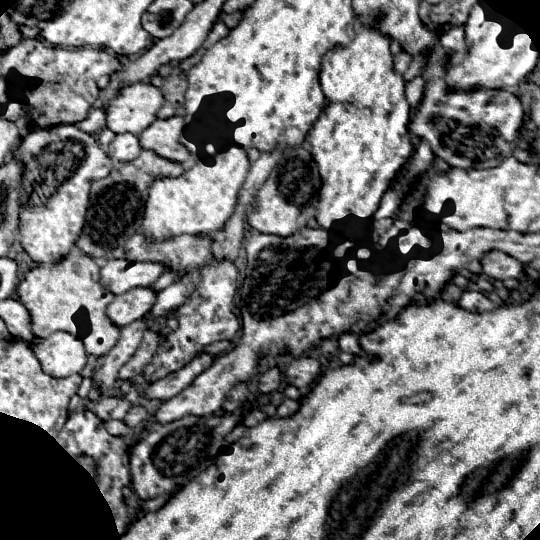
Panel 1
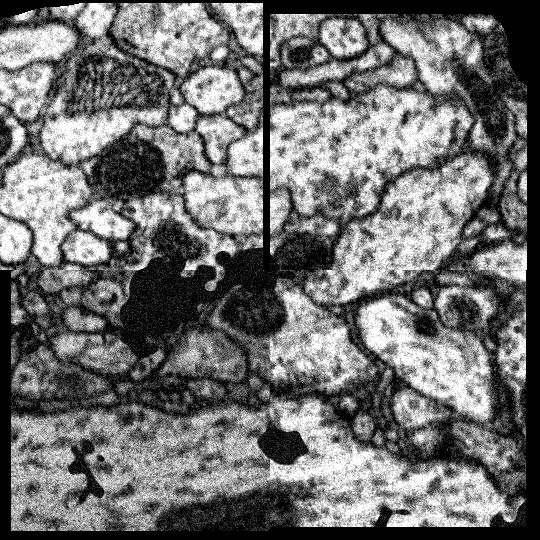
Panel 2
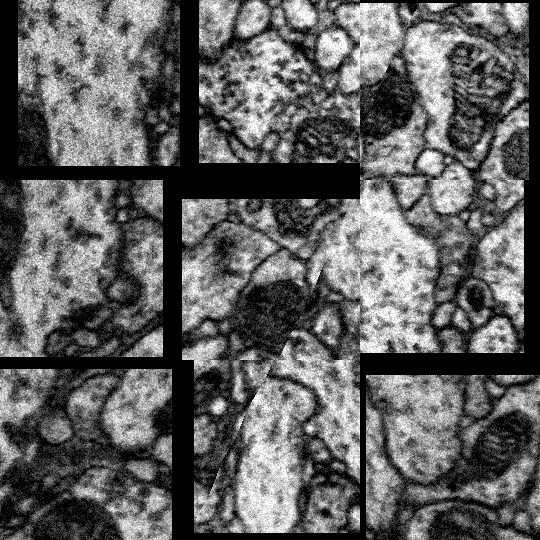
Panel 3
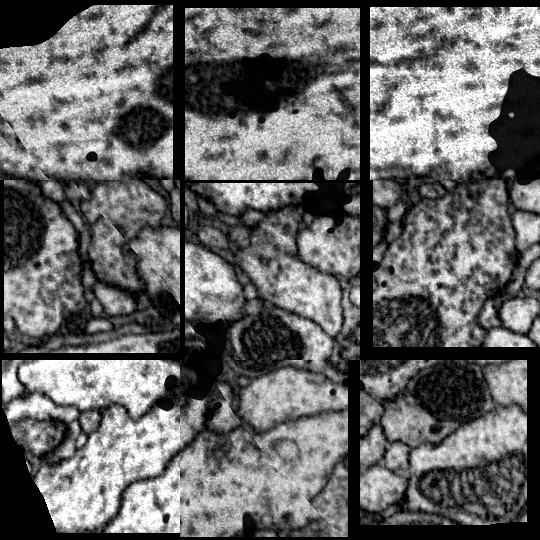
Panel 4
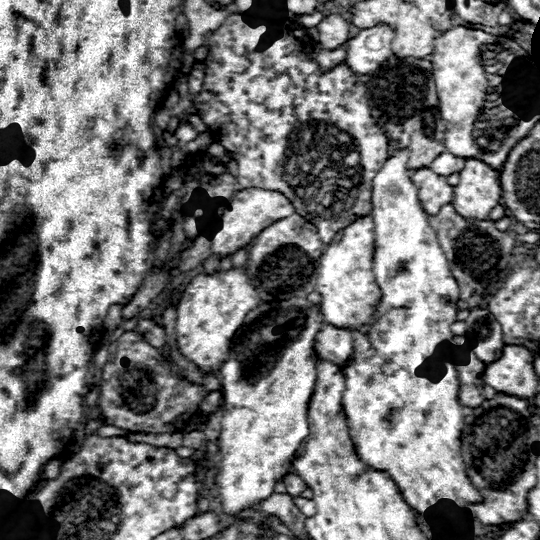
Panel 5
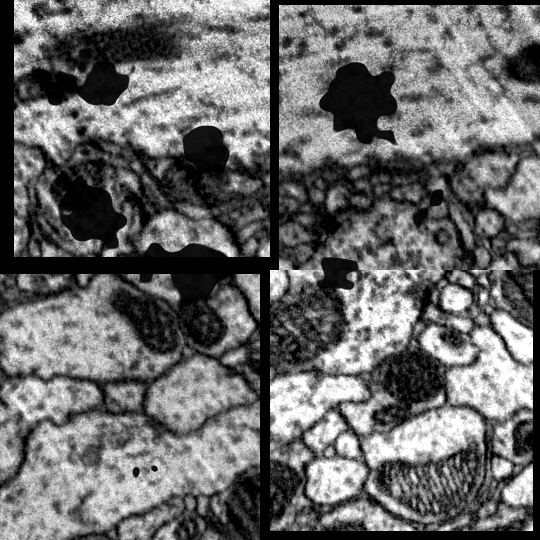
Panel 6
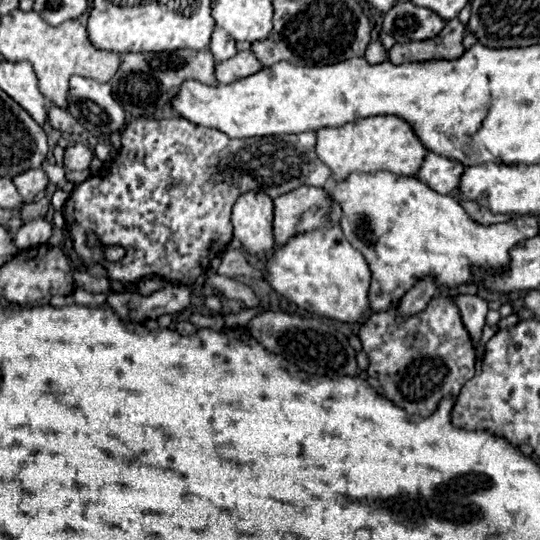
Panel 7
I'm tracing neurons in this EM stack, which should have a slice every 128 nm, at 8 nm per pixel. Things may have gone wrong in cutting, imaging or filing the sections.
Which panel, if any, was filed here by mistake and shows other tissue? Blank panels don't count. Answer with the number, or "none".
none

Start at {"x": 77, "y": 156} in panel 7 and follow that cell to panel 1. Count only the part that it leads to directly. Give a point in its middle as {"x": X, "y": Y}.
{"x": 125, "y": 308}

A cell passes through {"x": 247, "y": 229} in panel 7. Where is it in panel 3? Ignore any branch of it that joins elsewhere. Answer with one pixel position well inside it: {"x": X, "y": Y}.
{"x": 206, "y": 284}

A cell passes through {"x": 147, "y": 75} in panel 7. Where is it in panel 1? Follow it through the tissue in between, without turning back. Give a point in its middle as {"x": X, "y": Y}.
{"x": 116, "y": 207}

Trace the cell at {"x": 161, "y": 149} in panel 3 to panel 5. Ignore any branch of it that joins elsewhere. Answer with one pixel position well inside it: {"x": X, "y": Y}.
{"x": 185, "y": 132}

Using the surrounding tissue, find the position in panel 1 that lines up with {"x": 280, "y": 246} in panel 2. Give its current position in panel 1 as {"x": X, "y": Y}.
{"x": 269, "y": 182}

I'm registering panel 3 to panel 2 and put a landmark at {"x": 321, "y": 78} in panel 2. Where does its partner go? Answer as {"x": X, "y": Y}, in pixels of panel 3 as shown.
{"x": 456, "y": 312}

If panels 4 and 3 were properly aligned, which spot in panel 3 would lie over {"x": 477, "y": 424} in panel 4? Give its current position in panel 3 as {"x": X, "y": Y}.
{"x": 420, "y": 71}

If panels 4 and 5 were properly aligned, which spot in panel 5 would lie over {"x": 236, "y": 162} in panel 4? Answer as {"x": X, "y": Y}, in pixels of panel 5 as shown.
{"x": 91, "y": 255}

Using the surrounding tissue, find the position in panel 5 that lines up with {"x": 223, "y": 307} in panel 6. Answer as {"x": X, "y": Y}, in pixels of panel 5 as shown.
{"x": 276, "y": 246}

